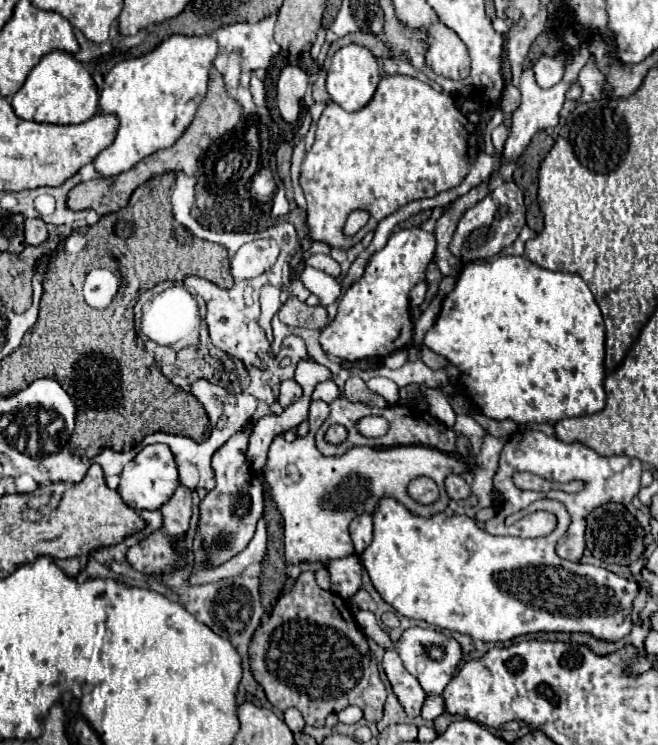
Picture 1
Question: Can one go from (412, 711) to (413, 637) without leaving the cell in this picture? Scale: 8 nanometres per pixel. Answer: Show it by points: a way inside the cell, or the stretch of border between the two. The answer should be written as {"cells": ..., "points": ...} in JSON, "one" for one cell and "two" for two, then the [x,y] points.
{"cells":"two","points":[[396,650],[406,670],[413,674],[418,679],[418,682],[420,682],[420,686],[429,693]]}

